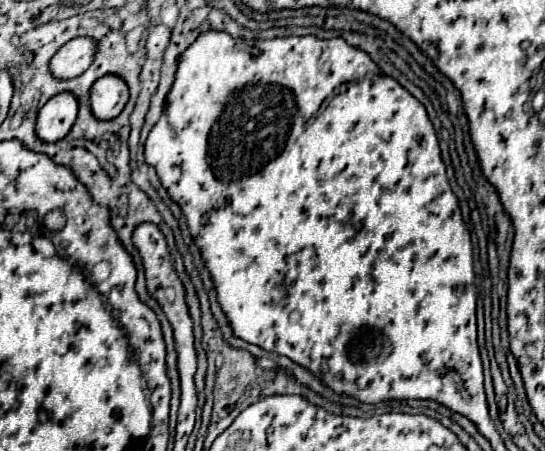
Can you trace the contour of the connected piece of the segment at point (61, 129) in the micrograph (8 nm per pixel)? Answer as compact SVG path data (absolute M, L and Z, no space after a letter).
M59 93L51 97L37 115L35 133L45 143L63 139L77 119L77 99L71 93Z

